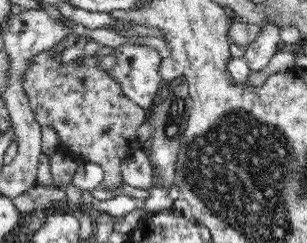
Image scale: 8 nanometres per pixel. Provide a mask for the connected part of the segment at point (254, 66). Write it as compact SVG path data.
M272 24L261 26L258 38L249 44L243 57L247 60L251 73L260 72L268 66L271 58L276 54L276 44L279 40L279 30Z

